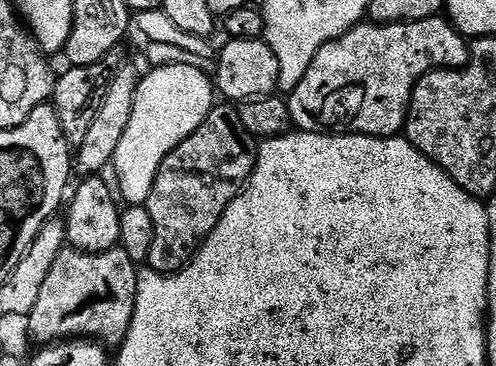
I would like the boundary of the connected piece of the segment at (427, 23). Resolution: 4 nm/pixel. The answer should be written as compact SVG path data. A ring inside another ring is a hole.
M448 18L424 19L414 23L375 23L362 21L346 35L323 45L311 61L311 69L303 73L303 81L288 92L289 117L298 132L352 133L397 137L402 134L409 102L417 82L428 71L456 69L469 61L470 40L462 35Z

